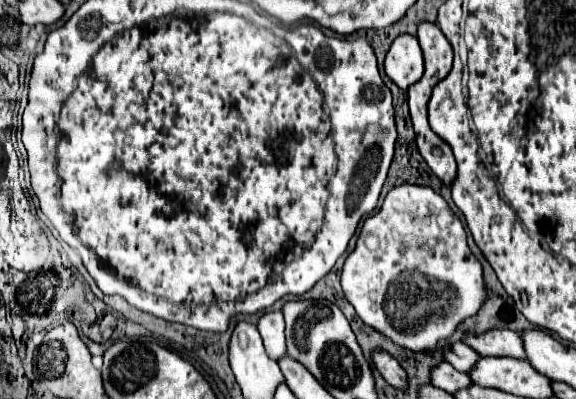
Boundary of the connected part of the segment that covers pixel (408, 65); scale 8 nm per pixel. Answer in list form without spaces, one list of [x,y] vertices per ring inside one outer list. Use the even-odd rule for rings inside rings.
[[[412,35],[396,37],[386,55],[384,71],[402,91],[420,81],[424,73],[424,59],[418,39]]]

